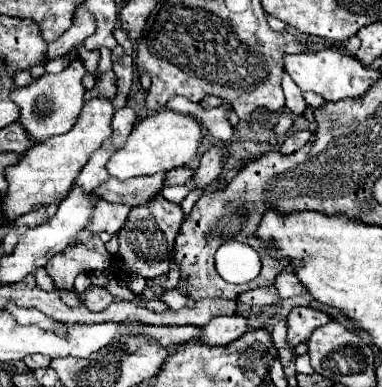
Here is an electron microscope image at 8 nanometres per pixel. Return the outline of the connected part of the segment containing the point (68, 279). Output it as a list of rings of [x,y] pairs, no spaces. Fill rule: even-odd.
[[[99,235],[91,237],[89,243],[69,245],[63,255],[53,257],[47,265],[47,273],[57,289],[73,289],[77,275],[91,275],[93,271],[117,271],[117,261],[105,249]]]

